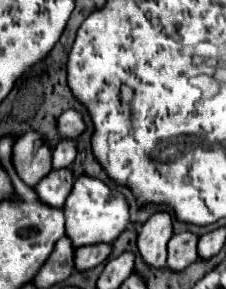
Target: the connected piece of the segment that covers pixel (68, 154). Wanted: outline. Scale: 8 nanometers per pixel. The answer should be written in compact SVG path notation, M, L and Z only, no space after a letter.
M62 140L52 152L52 170L68 168L72 160L76 158L76 142L74 140Z

